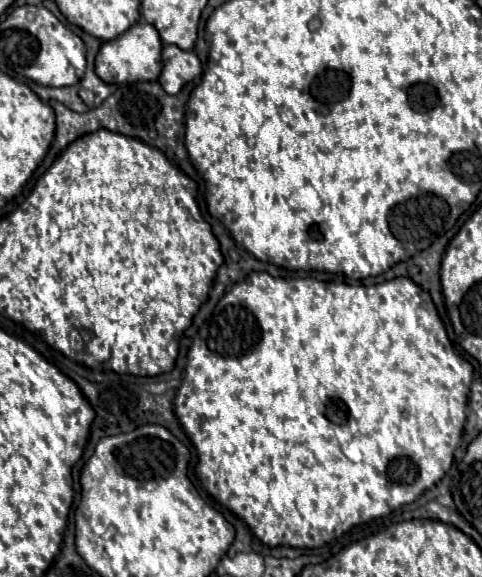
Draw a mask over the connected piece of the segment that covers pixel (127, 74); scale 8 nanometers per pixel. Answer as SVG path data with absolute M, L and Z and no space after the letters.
M137 22L123 36L109 40L101 46L101 50L95 58L95 72L107 84L157 80L161 74L161 68L163 68L161 50L163 50L163 42L161 42L159 34L155 32L155 28L147 22Z

